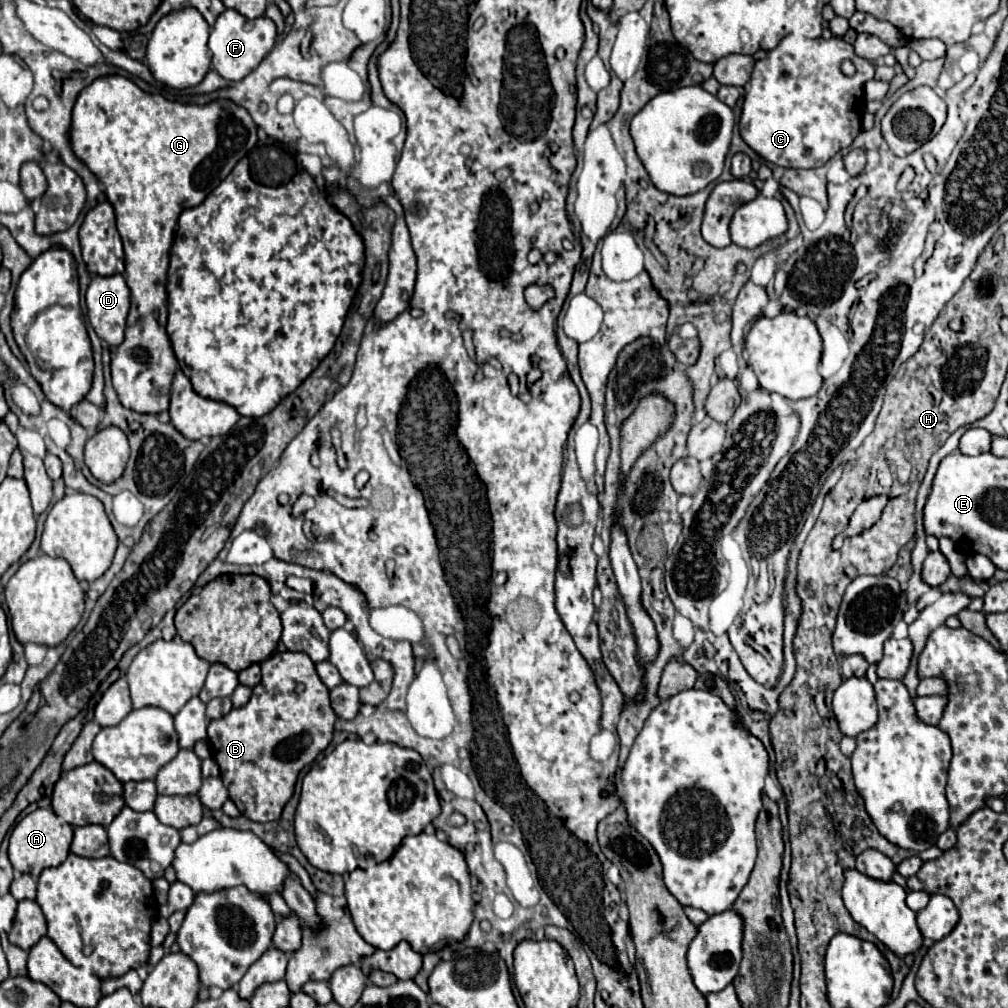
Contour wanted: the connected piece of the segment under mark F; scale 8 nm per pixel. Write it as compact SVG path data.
M225 9L213 29L211 29L211 37L209 37L209 49L213 53L213 69L229 81L241 81L245 75L249 75L263 59L265 55L273 49L277 41L277 29L275 23L269 17L257 17L257 19L247 19L239 13L235 13L233 9Z

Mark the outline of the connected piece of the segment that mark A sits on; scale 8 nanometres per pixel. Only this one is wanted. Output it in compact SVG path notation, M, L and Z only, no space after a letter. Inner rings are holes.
M37 809L33 813L29 813L27 817L23 817L11 837L9 837L9 859L11 859L11 865L13 869L21 871L21 873L27 873L31 877L39 877L43 869L47 867L59 867L67 855L69 855L69 845L71 845L71 839L73 839L73 827L63 821L63 817L55 815L53 809Z

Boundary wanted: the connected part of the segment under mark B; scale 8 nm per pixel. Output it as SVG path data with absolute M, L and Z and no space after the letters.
M273 653L261 663L261 683L253 689L249 703L241 709L231 709L227 717L209 723L209 741L215 761L221 769L223 785L229 789L229 799L251 821L267 823L281 817L285 803L295 791L299 771L313 763L315 757L331 743L335 713L329 703L329 689L315 671L315 663L305 653Z

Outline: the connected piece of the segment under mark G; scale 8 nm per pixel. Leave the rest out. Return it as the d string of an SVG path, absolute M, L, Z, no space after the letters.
M103 75L75 101L69 141L75 157L103 183L115 209L125 247L123 279L131 289L125 341L111 359L113 387L123 407L159 415L169 409L177 357L167 337L167 267L173 227L185 207L197 207L257 143L257 125L247 109L229 99L205 105L169 101L145 93L131 79Z

